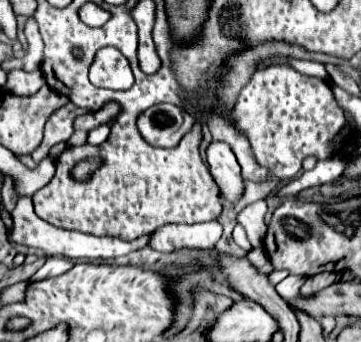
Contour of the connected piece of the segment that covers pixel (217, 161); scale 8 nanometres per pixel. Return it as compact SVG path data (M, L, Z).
M210 143L206 149L210 173L220 189L220 195L230 201L238 203L244 195L244 179L240 175L240 165L232 153L232 149L226 143Z

